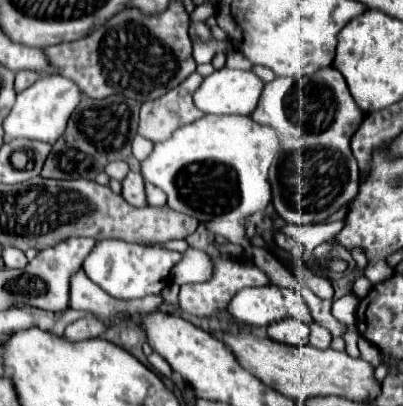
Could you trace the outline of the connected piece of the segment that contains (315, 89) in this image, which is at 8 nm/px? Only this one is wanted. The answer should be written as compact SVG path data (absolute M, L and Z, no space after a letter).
M328 66L312 76L284 76L264 86L260 106L250 114L250 118L278 130L280 116L288 116L304 136L302 148L284 154L286 158L280 166L270 170L272 204L286 222L300 226L320 222L350 202L358 192L356 158L350 150L350 138L360 128L364 114L350 96L344 76L334 66Z

